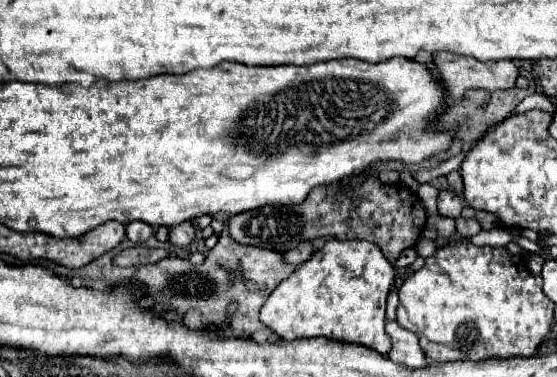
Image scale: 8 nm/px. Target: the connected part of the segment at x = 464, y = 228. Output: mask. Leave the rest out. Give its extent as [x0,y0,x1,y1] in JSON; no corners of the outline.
[457,218,481,238]

